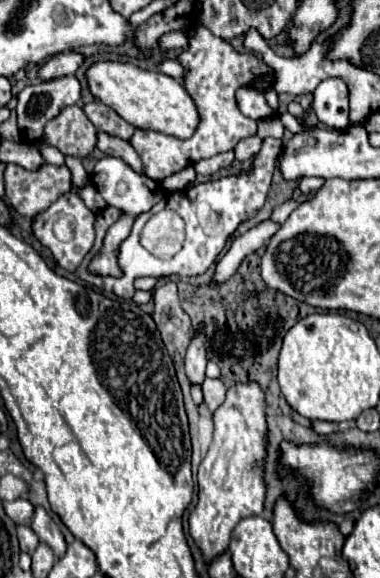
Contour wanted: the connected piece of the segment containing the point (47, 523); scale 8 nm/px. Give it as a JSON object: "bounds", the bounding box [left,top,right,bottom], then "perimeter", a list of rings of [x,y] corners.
{"bounds":[31,507,67,559],"perimeter":[[[43,507],[35,509],[31,529],[35,529],[35,535],[39,537],[41,543],[45,543],[45,545],[49,545],[53,549],[55,559],[63,557],[63,553],[67,551],[67,543],[63,539],[63,533],[61,533],[59,525],[49,517],[49,513]]]}

